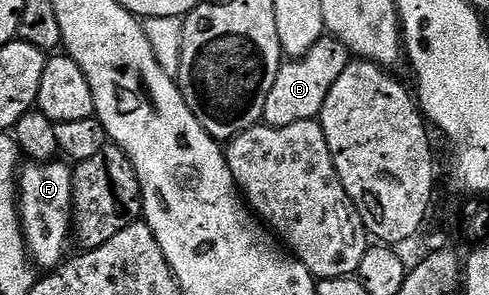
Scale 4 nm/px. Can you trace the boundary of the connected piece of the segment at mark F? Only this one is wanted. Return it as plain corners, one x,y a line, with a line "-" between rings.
60,159
50,160
48,162
26,163
24,167
20,169
17,182
17,210
21,213
21,233
25,235
25,248
29,251
30,261
32,261
38,269
45,268
41,270
52,270
56,268
58,264
66,259
67,253
65,253
65,247
68,246
69,240
71,244
71,237
73,236
73,168

